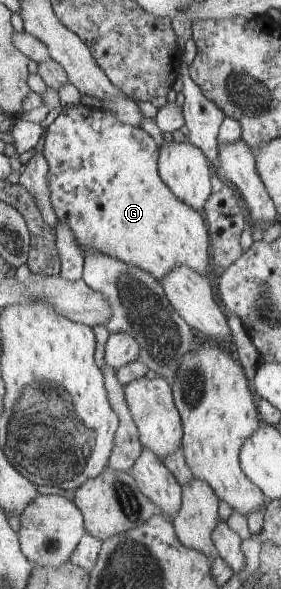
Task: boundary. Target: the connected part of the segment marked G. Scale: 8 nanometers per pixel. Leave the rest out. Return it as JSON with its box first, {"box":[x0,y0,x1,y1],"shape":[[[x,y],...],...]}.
{"box":[43,104,213,283],"shape":[[[81,104],[70,108],[62,108],[54,122],[47,127],[44,141],[43,152],[50,165],[49,183],[53,207],[55,208],[59,221],[67,222],[73,228],[75,237],[80,243],[84,255],[87,255],[89,251],[95,253],[96,249],[97,252],[103,252],[104,254],[128,263],[130,266],[135,266],[152,273],[161,283],[165,276],[170,275],[173,268],[179,268],[181,266],[192,267],[202,274],[209,273],[212,269],[213,261],[212,254],[209,253],[209,249],[211,249],[211,243],[209,243],[211,236],[210,229],[207,229],[207,223],[205,223],[206,219],[201,217],[201,212],[198,209],[195,209],[187,202],[181,201],[164,182],[164,178],[160,174],[159,165],[160,145],[155,143],[155,139],[147,131],[143,131],[140,126],[123,123],[111,110],[106,108],[90,108],[89,106]]]}

